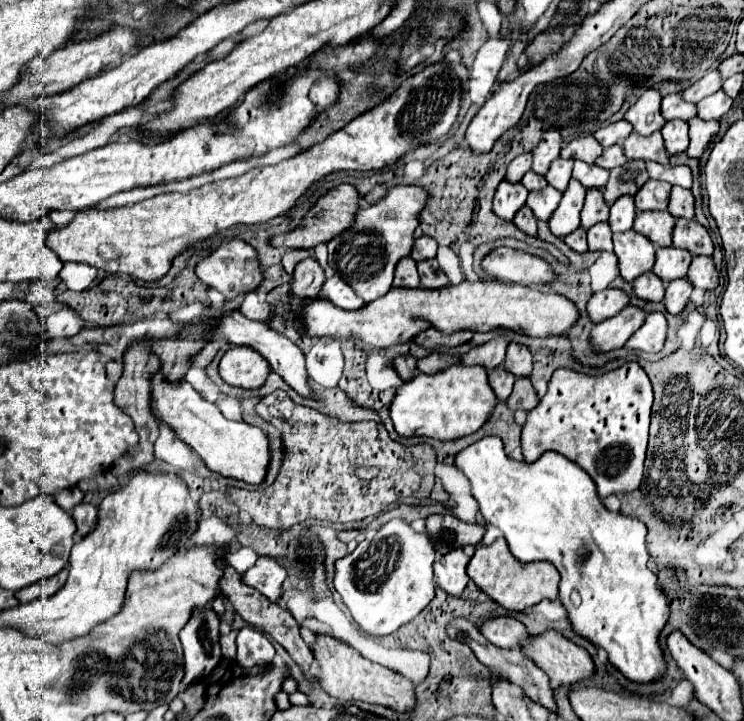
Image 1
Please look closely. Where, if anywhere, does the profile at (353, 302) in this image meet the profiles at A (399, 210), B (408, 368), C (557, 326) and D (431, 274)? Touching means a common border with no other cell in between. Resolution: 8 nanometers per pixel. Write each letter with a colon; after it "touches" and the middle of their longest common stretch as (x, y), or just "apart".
A: touches (351, 288)
B: apart
C: touches (344, 308)
D: apart

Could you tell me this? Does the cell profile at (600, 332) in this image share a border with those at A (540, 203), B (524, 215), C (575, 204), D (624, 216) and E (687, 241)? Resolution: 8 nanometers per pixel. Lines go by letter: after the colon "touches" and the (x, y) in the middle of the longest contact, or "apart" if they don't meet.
A: apart
B: apart
C: apart
D: apart
E: apart

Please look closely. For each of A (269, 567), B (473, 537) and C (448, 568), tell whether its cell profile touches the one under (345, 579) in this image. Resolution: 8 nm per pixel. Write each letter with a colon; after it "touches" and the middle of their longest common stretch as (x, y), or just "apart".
A: apart
B: touches (431, 542)
C: touches (433, 573)

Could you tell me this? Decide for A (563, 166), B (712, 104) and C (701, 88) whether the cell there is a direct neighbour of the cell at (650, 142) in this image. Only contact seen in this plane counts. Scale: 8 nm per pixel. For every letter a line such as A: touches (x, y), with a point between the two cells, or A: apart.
A: apart
B: apart
C: apart

